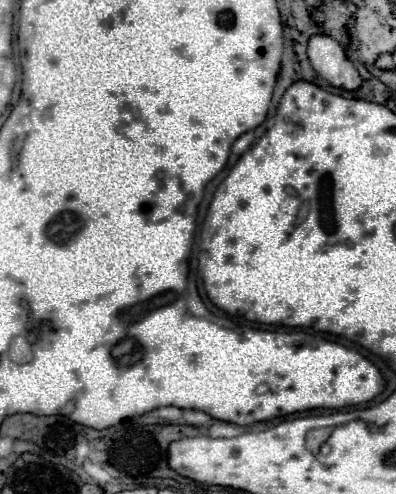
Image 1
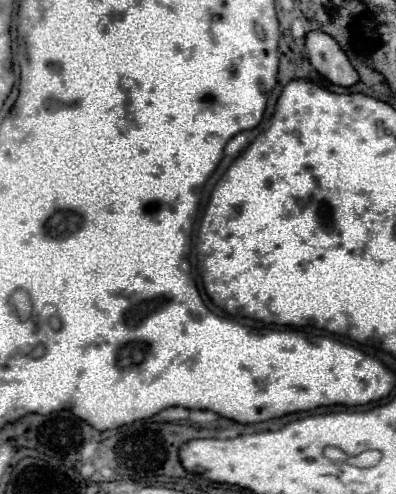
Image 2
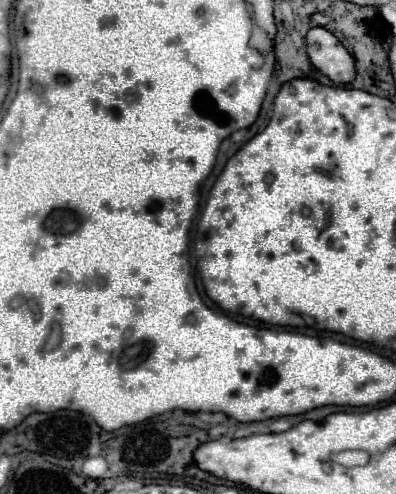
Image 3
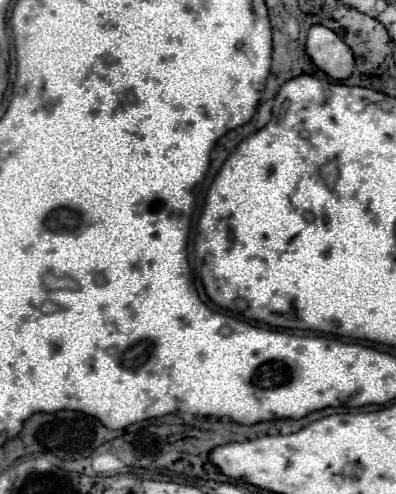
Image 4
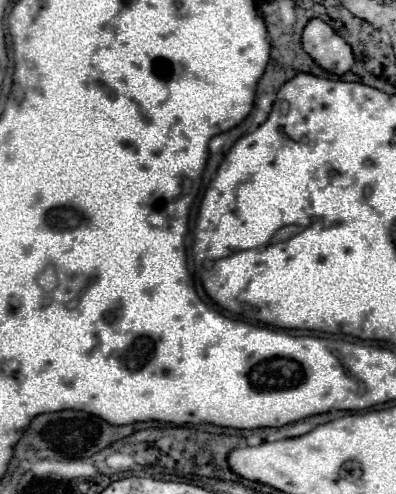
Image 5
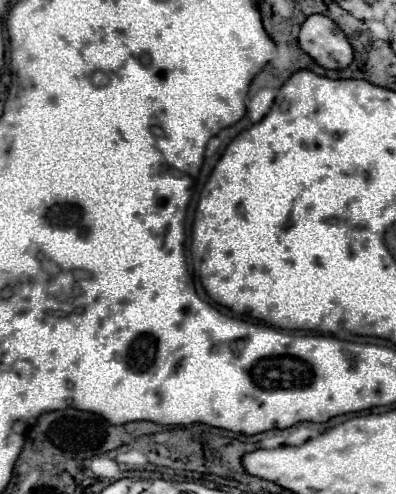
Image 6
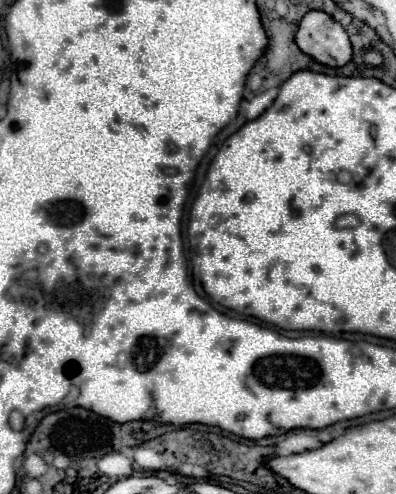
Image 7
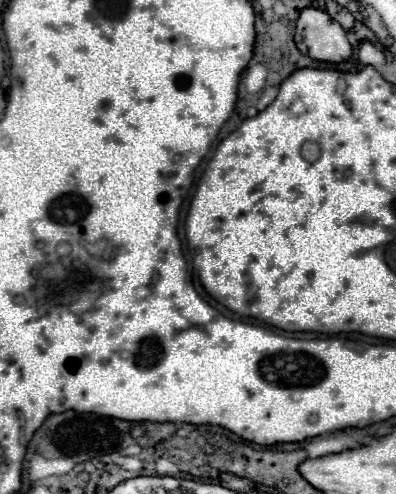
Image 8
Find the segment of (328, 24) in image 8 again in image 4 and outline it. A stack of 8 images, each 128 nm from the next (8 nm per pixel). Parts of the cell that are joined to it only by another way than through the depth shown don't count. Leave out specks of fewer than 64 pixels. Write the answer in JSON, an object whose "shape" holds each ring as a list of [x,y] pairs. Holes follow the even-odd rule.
{"shape":[[[314,24],[306,36],[306,52],[312,62],[330,78],[344,80],[352,74],[352,50],[326,26]]]}

